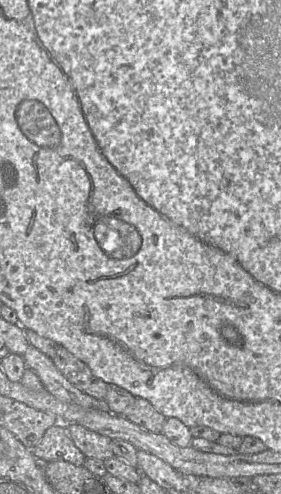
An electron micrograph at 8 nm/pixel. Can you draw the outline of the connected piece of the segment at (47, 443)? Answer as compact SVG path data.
M61 422L50 427L31 451L42 464L64 460L76 466L82 466L86 459L68 435L66 425Z

